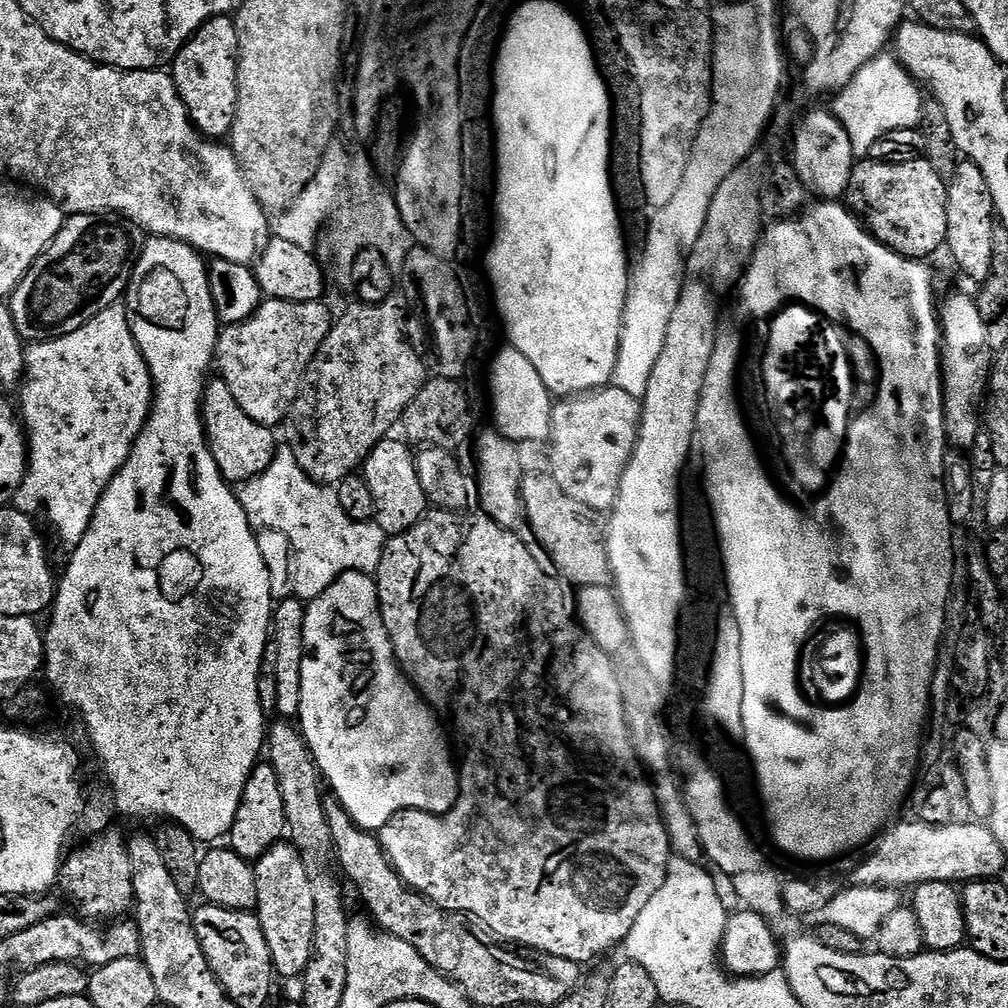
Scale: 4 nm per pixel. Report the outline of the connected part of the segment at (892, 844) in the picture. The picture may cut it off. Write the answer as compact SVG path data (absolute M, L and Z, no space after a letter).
M919 818L889 827L876 850L852 874L851 883L860 888L915 889L926 882L995 881L1004 868L1006 853L991 827L980 822L930 825Z

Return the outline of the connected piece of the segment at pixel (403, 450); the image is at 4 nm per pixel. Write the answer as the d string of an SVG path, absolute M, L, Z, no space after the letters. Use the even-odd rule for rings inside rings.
M385 438L374 446L374 450L364 459L362 475L374 500L374 522L391 538L410 530L418 521L424 519L430 505L418 480L416 457L413 449L403 439Z

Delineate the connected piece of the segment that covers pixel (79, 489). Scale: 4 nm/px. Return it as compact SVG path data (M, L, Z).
M119 311L116 312L100 312L97 316L92 316L85 319L78 326L78 330L74 330L70 334L66 334L65 336L55 336L52 340L41 340L39 342L32 342L25 347L24 350L24 374L22 377L22 387L19 389L20 392L20 408L18 404L18 412L24 415L24 420L22 419L23 427L26 429L26 451L28 454L28 466L24 473L24 483L20 485L20 489L17 490L14 497L14 507L17 508L19 512L24 512L30 517L39 518L39 516L45 516L46 519L52 523L52 528L54 531L60 535L60 540L64 544L68 544L67 546L74 546L78 541L84 537L86 530L88 529L88 523L92 520L93 510L96 508L97 501L100 500L100 496L108 488L108 484L112 481L113 477L116 476L116 471L123 466L124 459L128 456L128 453L132 449L132 442L136 439L136 434L138 429L143 425L144 421L147 419L147 414L150 410L151 403L151 380L148 377L148 368L144 365L144 359L142 358L140 351L138 350L136 343L134 342L131 334L128 332L128 326L124 322L124 317L121 315Z

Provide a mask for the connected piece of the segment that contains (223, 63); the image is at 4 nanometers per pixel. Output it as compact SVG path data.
M231 15L214 16L197 30L171 61L170 75L197 132L205 138L224 138L232 130L232 111L236 109L236 51L238 34Z

